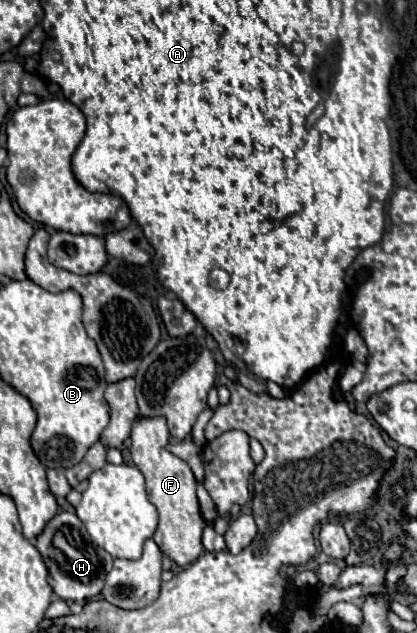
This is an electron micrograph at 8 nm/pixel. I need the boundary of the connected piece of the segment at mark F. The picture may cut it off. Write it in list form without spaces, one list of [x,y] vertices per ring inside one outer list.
[[[163,417],[135,421],[133,431],[131,431],[131,449],[129,451],[131,451],[135,467],[145,477],[149,501],[155,505],[155,509],[159,513],[159,527],[153,535],[153,541],[163,551],[163,555],[167,555],[173,563],[177,563],[179,567],[187,567],[203,553],[201,533],[203,533],[205,521],[201,517],[199,501],[195,495],[197,481],[195,481],[189,465],[165,449],[167,443],[169,443],[169,431],[167,431]]]

